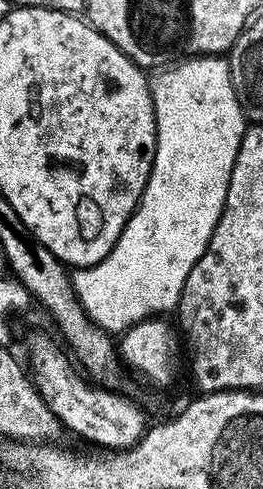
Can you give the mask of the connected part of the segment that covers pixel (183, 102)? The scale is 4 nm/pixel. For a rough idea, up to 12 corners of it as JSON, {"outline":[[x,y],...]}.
{"outline":[[224,56],[151,81],[157,146],[71,277],[110,335],[181,301],[247,128]]}

